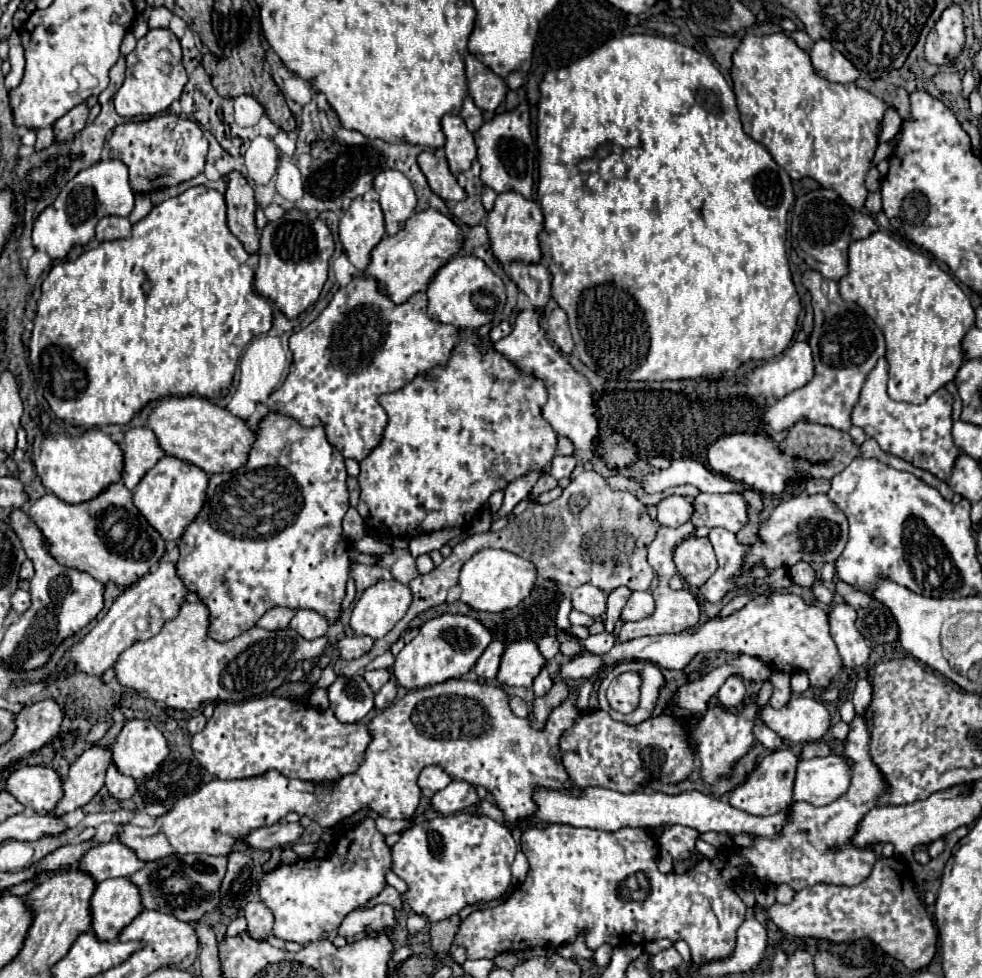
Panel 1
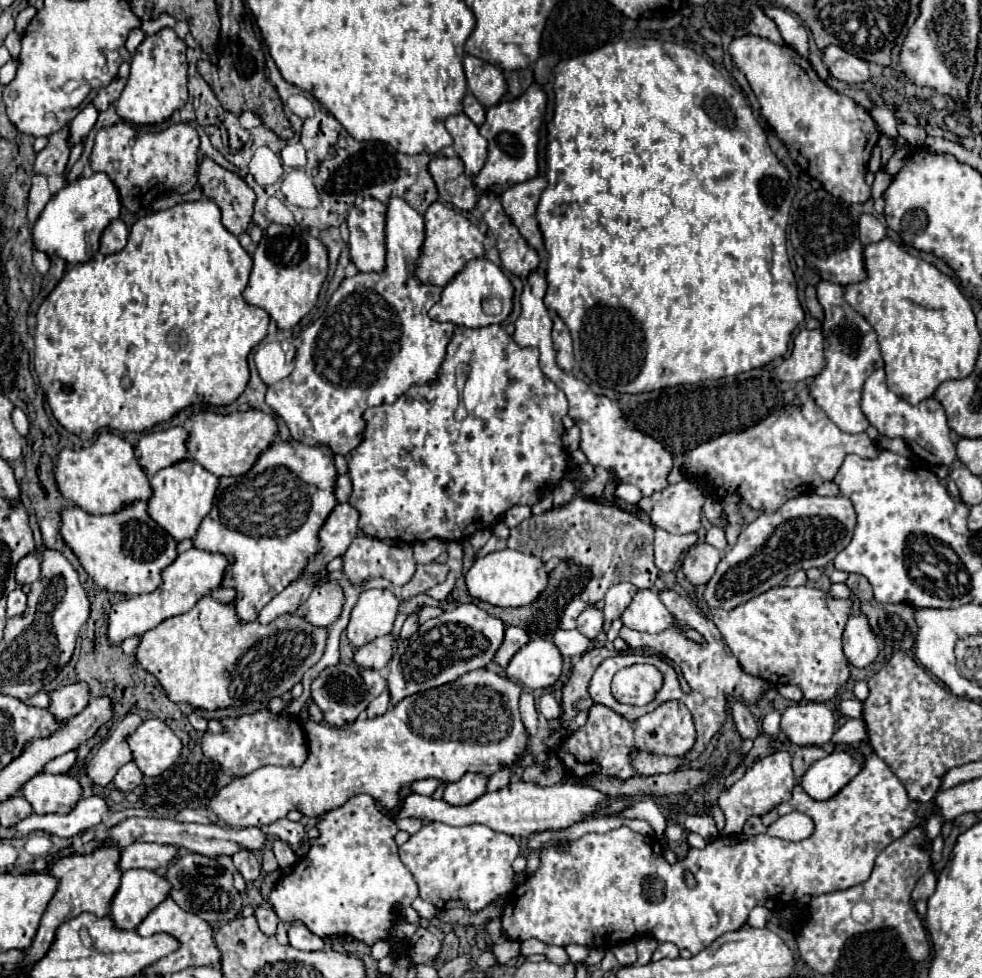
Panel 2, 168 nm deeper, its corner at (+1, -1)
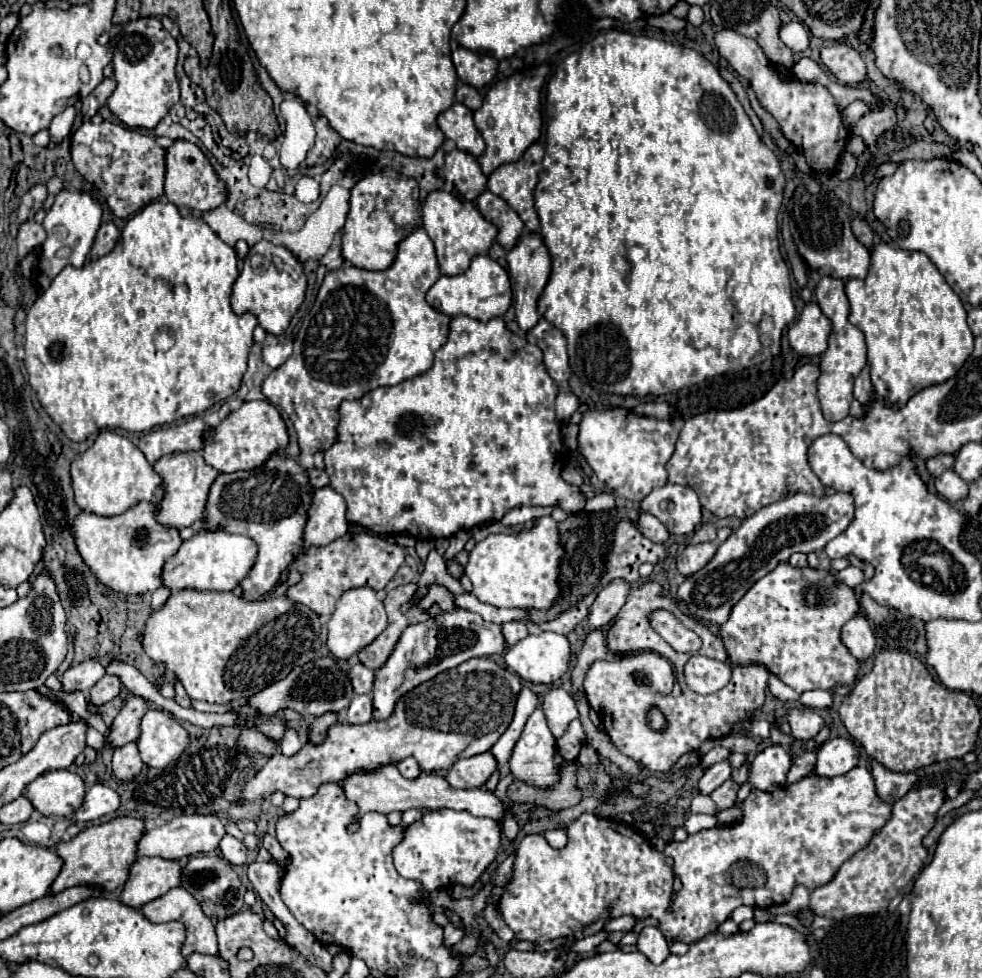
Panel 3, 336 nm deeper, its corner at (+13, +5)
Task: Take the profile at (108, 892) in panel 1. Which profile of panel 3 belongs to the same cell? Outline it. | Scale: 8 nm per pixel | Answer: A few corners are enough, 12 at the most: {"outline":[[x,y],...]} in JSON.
{"outline":[[139,857],[117,899],[133,909],[179,885],[181,865]]}

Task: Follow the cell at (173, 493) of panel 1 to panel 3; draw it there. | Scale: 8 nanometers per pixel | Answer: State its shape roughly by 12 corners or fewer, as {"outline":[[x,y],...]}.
{"outline":[[201,451],[163,455],[155,473],[161,525],[183,529],[203,519],[219,471]]}

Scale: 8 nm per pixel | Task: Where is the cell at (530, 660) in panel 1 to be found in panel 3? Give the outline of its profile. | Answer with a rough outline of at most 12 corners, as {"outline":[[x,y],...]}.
{"outline":[[527,635],[503,655],[523,681],[547,685],[567,671],[567,637]]}

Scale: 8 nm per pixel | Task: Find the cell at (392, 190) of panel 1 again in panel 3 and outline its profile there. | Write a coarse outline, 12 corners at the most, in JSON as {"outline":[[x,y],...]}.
{"outline":[[423,225],[389,269],[325,275],[261,385],[301,453],[339,405],[423,375],[449,315]]}

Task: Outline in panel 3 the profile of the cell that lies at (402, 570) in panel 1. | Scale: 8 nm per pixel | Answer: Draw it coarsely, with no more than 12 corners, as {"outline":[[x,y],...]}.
{"outline":[[371,533],[311,547],[287,597],[333,615],[353,587],[383,589],[405,549]]}

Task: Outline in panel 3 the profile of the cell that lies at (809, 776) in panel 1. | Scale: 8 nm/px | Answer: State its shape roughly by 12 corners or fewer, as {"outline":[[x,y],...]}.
{"outline":[[841,737],[817,749],[813,775],[837,777],[857,765],[859,749]]}

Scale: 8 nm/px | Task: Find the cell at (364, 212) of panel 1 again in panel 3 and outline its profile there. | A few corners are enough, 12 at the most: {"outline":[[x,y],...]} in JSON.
{"outline":[[383,171],[351,189],[343,257],[387,269],[417,225],[419,187]]}

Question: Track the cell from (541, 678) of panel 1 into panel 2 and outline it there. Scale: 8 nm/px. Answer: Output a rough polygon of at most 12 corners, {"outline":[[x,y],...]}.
{"outline":[[549,691],[541,695],[539,709],[549,721],[559,719],[561,705]]}

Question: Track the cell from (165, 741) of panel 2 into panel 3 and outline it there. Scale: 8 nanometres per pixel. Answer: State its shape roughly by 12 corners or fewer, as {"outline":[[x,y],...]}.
{"outline":[[149,709],[137,749],[147,767],[165,767],[187,749],[187,731]]}

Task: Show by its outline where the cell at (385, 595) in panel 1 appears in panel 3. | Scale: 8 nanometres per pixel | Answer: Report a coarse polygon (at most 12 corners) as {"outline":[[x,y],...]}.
{"outline":[[371,587],[343,593],[329,621],[327,647],[349,659],[387,627]]}

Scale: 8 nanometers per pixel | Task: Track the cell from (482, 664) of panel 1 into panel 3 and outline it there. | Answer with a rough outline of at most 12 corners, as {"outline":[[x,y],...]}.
{"outline":[[525,621],[503,623],[507,647],[527,637]]}

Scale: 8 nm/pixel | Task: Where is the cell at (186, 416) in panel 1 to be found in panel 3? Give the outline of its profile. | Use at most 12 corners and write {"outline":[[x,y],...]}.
{"outline":[[247,401],[203,439],[219,473],[259,467],[287,445],[269,401]]}

